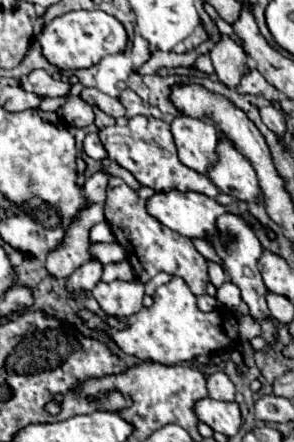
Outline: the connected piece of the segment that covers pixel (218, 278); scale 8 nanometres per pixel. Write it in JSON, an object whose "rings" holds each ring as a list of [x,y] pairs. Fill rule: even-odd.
{"rings":[[[209,262],[209,280],[211,280],[211,284],[215,288],[219,288],[219,286],[223,286],[229,280],[229,276],[223,272],[223,268],[219,264]]]}

